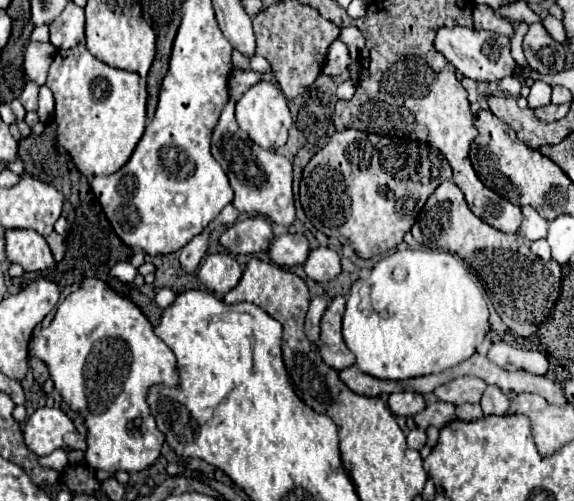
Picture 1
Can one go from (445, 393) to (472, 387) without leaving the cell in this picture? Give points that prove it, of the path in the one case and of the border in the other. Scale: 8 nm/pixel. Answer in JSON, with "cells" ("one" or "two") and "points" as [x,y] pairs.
{"cells":"one","points":[[457,392]]}

